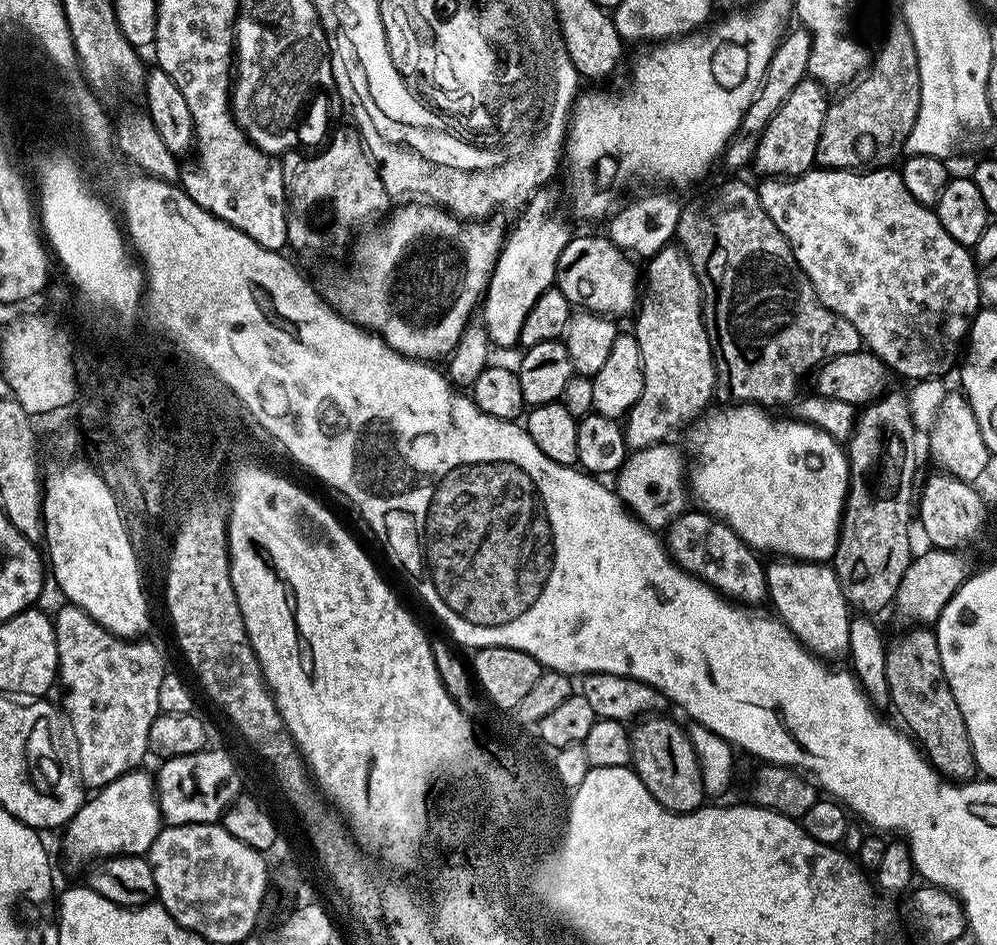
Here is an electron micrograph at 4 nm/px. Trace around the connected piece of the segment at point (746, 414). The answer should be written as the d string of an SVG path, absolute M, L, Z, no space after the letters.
M754 404L724 408L690 430L690 446L699 463L698 470L688 476L695 503L697 500L703 511L723 520L755 551L770 550L778 556L812 563L833 559L851 480L841 441L802 420L775 420L771 411Z

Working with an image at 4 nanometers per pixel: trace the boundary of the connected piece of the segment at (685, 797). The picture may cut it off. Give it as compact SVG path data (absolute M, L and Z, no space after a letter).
M652 714L641 719L637 728L631 729L632 737L632 763L630 765L636 777L654 794L654 798L668 812L695 812L697 808L705 803L706 795L704 790L703 774L700 772L699 758L691 744L689 733L672 720L667 720L664 714Z

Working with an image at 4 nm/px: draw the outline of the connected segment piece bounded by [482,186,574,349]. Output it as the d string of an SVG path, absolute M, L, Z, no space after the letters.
M552 186L537 188L523 205L522 211L524 217L517 222L516 229L503 237L500 256L482 301L482 319L488 339L497 349L515 349L519 345L524 323L538 298L555 285L558 258L574 235L573 229L568 229L567 222L555 216L556 192Z

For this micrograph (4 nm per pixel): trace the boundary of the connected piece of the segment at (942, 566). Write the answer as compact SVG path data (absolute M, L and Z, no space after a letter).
M929 547L928 552L913 555L910 566L906 570L906 574L902 574L902 582L896 591L894 608L900 611L900 616L912 626L932 626L935 625L937 618L942 614L942 610L946 606L946 602L950 602L950 598L954 598L954 594L964 583L968 581L970 573L973 571L974 565L964 557L963 551L955 548L933 548Z

